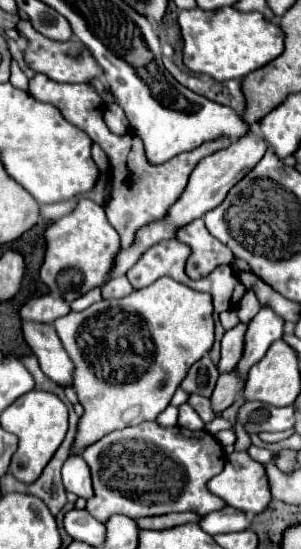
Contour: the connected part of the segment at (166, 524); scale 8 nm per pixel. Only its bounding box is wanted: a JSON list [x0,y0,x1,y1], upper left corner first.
[134,513,200,529]

